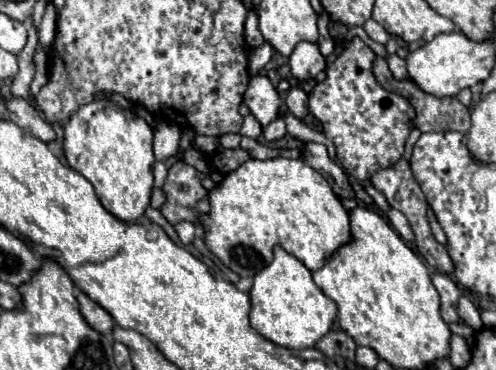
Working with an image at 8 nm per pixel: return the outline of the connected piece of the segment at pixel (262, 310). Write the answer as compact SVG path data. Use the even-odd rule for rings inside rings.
M280 245L274 247L274 259L254 277L250 291L252 327L268 341L286 349L308 349L324 337L336 319L336 303L328 299L320 287L312 281L312 273L300 259L284 251Z

